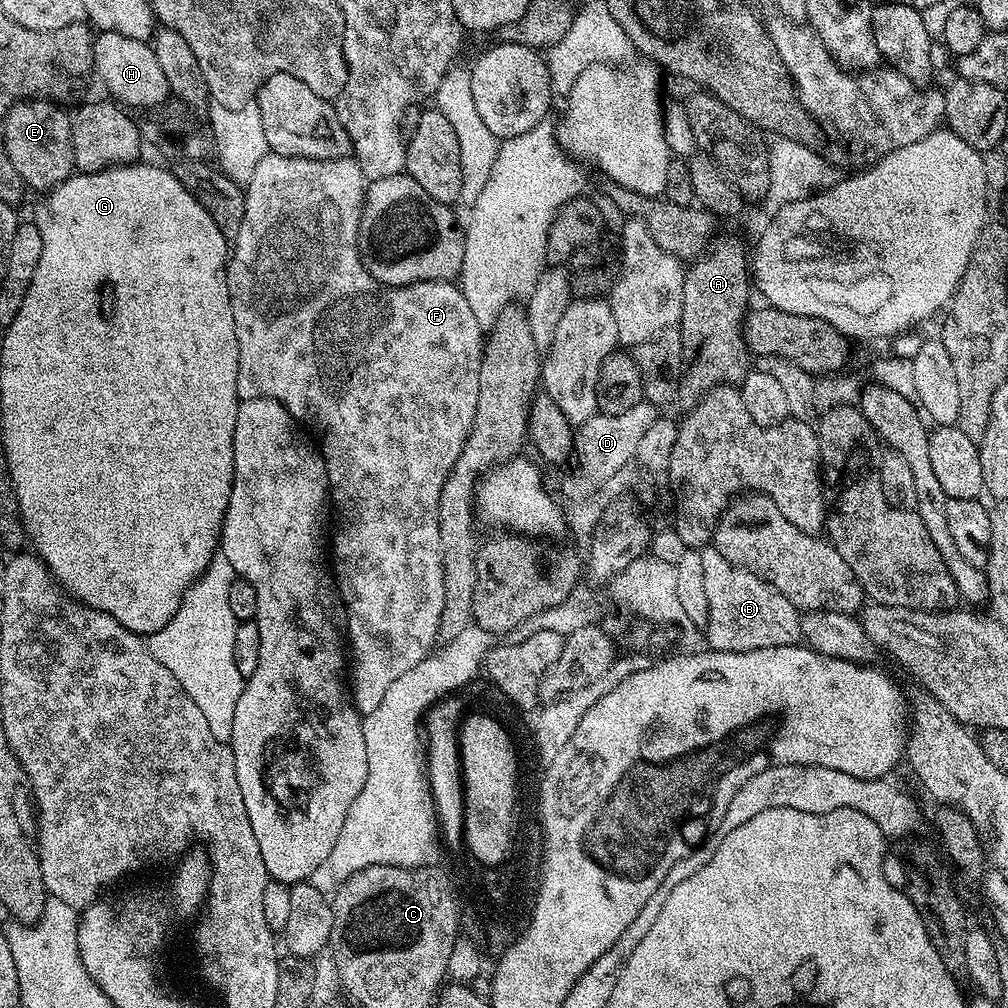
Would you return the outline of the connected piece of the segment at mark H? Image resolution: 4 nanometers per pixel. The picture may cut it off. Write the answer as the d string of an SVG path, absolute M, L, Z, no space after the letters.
M101 31L92 41L92 67L95 75L100 75L104 88L115 103L125 109L159 108L169 99L168 83L162 74L162 66L158 66L158 58L154 54L151 43L138 38L126 38L126 34Z

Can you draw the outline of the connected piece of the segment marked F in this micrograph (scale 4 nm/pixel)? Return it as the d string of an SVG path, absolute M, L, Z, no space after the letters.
M266 155L262 162L258 162L254 170L254 178L244 188L244 201L246 210L242 214L242 226L238 226L238 238L231 245L230 255L226 261L228 269L228 289L230 290L230 306L234 310L234 334L238 334L238 394L241 400L250 398L274 398L286 406L286 410L305 429L313 428L316 431L315 439L318 441L318 451L324 458L324 465L328 468L328 487L330 489L330 504L334 509L334 531L330 536L330 567L334 573L334 579L340 598L344 602L346 613L346 640L350 645L350 691L352 703L356 705L361 717L369 716L378 706L382 706L382 698L386 698L386 690L402 674L407 674L418 662L422 662L437 647L440 634L440 619L446 602L446 586L444 585L444 567L442 566L442 554L440 553L440 535L438 534L438 498L442 498L442 486L454 470L454 462L458 462L458 454L462 454L462 448L466 446L466 440L474 426L474 414L478 410L478 386L480 385L480 367L484 357L485 329L474 318L474 310L470 310L470 302L466 302L463 292L455 283L442 280L427 280L417 284L406 286L390 286L378 282L366 270L366 266L360 260L360 247L358 246L358 234L360 233L360 219L364 209L364 194L366 191L366 177L355 159L345 158L342 160L315 160L314 158L298 158L297 156L274 156Z

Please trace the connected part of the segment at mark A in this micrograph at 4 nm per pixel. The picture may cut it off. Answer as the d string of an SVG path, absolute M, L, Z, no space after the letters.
M728 236L719 240L691 261L684 274L682 306L686 306L686 328L702 338L696 348L684 348L700 352L696 364L690 366L690 374L684 374L680 382L678 404L684 410L692 409L701 396L719 384L739 385L750 371L750 353L748 343L744 341L744 317L750 311L750 264L746 259L746 248L744 252L738 237Z

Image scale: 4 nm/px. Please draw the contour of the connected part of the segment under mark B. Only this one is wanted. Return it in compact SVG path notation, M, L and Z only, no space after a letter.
M711 546L700 552L702 582L706 585L708 622L707 647L713 652L745 652L762 650L766 646L790 646L801 643L802 613L778 590L747 568L737 568L726 562Z

